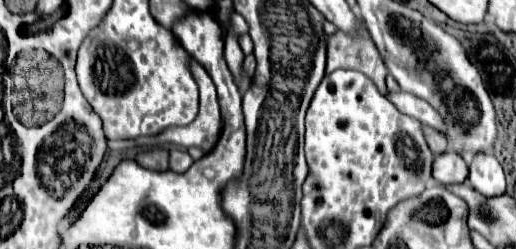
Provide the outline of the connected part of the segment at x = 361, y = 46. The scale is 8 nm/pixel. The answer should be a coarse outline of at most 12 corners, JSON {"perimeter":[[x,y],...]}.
{"perimeter":[[365,28],[327,36],[327,70],[363,72],[387,94],[387,68]]}

